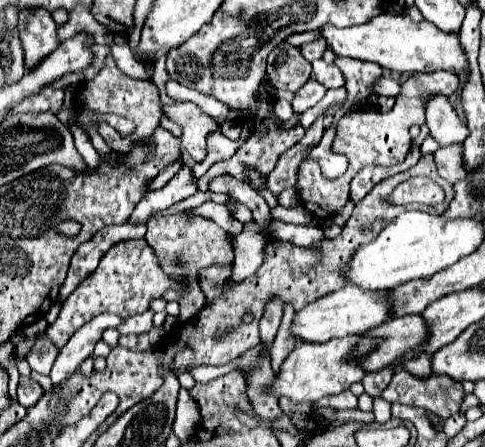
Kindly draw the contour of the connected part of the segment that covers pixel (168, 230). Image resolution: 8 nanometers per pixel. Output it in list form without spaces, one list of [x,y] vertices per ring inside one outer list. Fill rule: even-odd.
[[[176,213],[170,217],[152,217],[147,224],[147,233],[145,236],[148,245],[154,249],[156,259],[161,269],[166,271],[166,275],[172,275],[176,279],[184,277],[188,291],[186,293],[178,293],[178,291],[166,291],[164,299],[166,301],[178,301],[180,303],[180,321],[190,319],[196,311],[200,311],[200,307],[204,307],[206,297],[202,295],[202,291],[196,285],[196,275],[202,267],[208,265],[216,265],[216,263],[232,263],[234,261],[234,251],[230,247],[230,239],[228,233],[224,229],[220,229],[214,221],[206,219],[206,217],[196,217],[196,215],[188,215],[188,213]],[[172,259],[182,259],[188,261],[186,265],[172,265]]]

